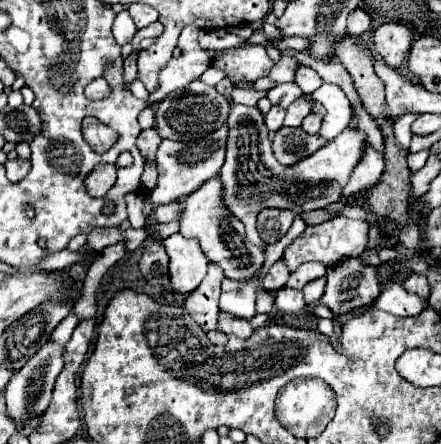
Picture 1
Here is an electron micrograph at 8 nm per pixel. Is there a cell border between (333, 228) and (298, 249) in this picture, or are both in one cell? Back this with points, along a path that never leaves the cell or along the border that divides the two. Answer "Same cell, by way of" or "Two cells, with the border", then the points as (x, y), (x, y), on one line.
Same cell, by way of (334, 232), (331, 246)

